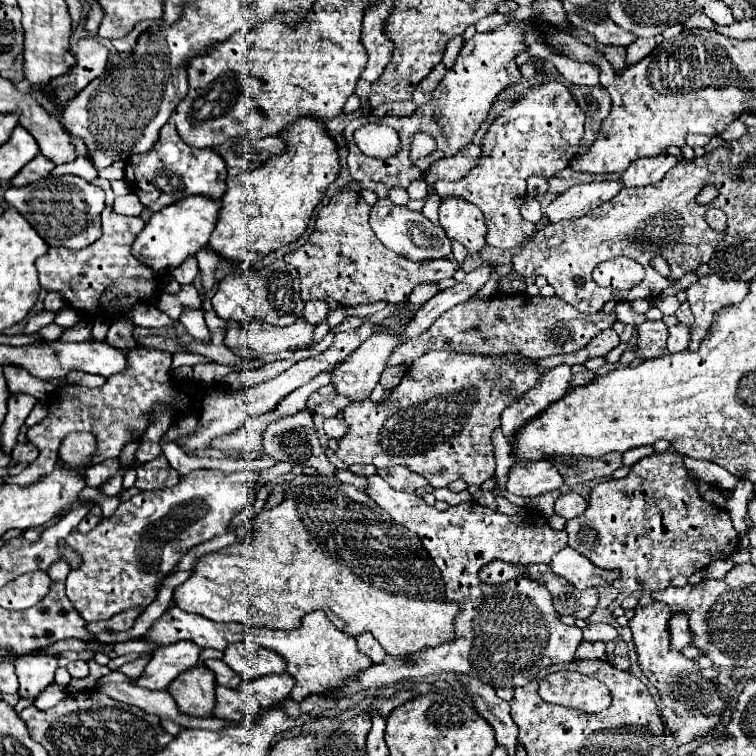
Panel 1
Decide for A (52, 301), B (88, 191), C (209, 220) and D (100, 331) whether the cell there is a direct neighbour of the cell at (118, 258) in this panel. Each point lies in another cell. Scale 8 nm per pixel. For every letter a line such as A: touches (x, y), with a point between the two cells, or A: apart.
A: touches (59, 295)
B: touches (90, 243)
C: touches (136, 257)
D: touches (102, 319)

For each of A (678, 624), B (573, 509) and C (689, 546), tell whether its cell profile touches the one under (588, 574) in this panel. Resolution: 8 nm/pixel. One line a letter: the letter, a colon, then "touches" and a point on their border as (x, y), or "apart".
A: apart
B: apart
C: touches (592, 561)

